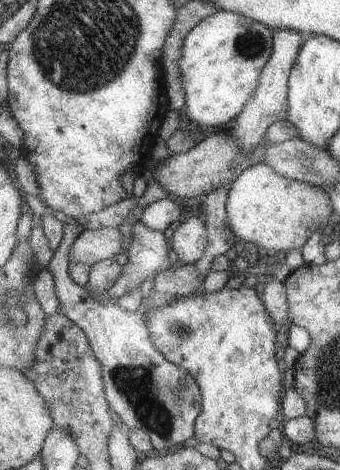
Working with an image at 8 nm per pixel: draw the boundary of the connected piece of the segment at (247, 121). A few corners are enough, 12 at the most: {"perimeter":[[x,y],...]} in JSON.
{"perimeter":[[274,33],[258,90],[227,127],[246,154],[288,119],[289,80],[307,35]]}

